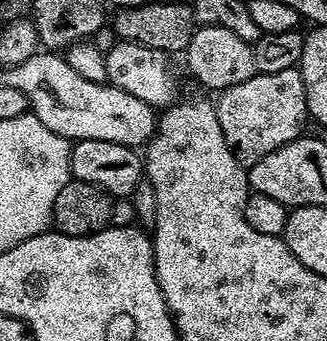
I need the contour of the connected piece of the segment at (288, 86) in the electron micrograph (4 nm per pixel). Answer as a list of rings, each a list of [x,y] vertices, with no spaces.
[[[298,67],[277,70],[277,74],[258,73],[237,86],[222,89],[218,96],[215,113],[221,122],[221,134],[225,134],[225,142],[229,142],[236,158],[247,166],[304,135],[303,127],[309,124],[305,82]]]

